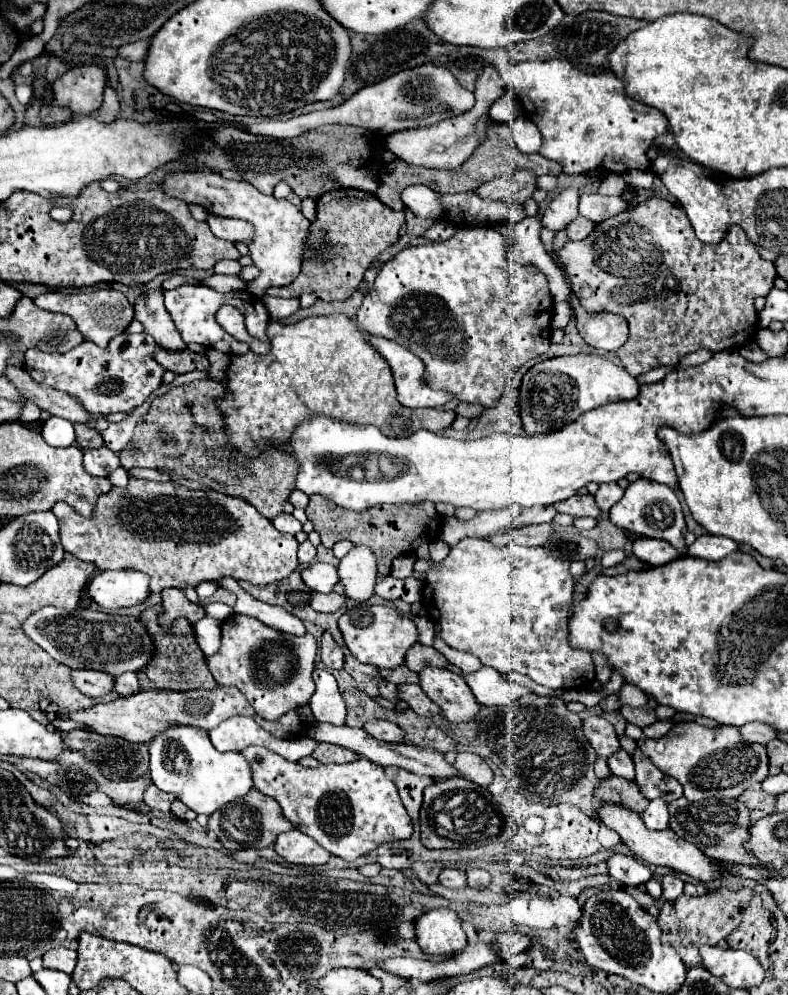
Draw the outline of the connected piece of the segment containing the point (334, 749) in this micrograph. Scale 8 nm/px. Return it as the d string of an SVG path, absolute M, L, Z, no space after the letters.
M319 743L313 751L313 757L319 759L321 763L351 763L359 759L355 751L349 751L339 745L331 745L331 743Z

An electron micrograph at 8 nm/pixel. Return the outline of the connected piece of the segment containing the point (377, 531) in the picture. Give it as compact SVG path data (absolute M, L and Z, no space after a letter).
M311 495L309 505L305 509L307 519L315 525L315 531L321 535L325 547L333 547L337 541L351 541L353 545L371 547L377 557L377 573L381 577L389 575L391 561L399 555L415 553L421 543L429 543L439 535L439 513L431 501L423 501L419 505L377 505L365 509L363 513L351 513L349 509L339 509L327 497Z

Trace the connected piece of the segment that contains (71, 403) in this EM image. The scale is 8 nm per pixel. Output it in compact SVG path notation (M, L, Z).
M7 365L5 377L19 389L21 397L39 405L39 409L49 411L51 415L69 419L71 423L89 423L91 413L87 413L81 403L77 403L69 393L63 393L63 391L57 391L53 387L33 381L23 367Z

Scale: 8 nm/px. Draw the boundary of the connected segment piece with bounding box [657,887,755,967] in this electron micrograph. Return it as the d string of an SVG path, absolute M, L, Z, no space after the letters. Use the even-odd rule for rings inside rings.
M743 887L741 891L715 891L715 893L707 893L703 897L681 895L675 901L663 903L661 915L657 919L661 933L663 933L663 943L671 945L687 967L699 965L699 947L717 945L723 939L727 939L727 935L733 929L737 929L737 925L741 923L741 915L739 915L741 907L747 901L751 901L753 895L755 893L751 889Z

